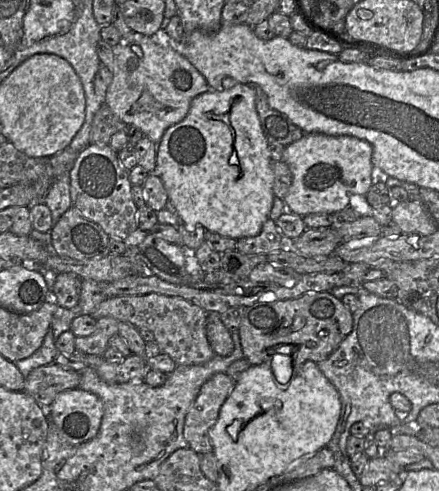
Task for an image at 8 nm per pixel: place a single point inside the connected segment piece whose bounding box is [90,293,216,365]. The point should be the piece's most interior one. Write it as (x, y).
(179, 327)

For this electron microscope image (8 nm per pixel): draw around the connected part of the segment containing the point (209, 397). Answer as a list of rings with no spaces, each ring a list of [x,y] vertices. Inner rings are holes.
[[[216,373],[201,387],[184,422],[183,435],[189,448],[199,455],[213,452],[209,437],[210,428],[216,423],[220,408],[234,387],[235,382],[226,373]]]

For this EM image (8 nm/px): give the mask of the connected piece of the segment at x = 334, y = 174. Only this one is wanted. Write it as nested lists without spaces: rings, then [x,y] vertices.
[[[305,134],[285,147],[282,160],[292,174],[291,186],[284,197],[288,211],[305,216],[310,213],[330,213],[349,206],[353,195],[365,195],[372,185],[372,146],[352,136]]]

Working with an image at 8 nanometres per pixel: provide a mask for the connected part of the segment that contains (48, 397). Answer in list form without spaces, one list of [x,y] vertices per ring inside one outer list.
[[[51,363],[33,369],[25,377],[23,391],[41,407],[49,407],[59,393],[77,388],[79,382],[78,371]]]

